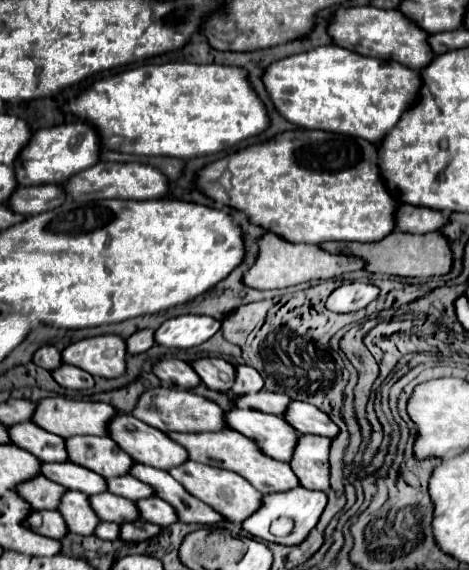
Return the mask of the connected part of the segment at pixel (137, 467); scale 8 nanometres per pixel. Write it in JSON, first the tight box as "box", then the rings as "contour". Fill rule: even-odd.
{"box":[131,463,223,525],"contour":[[[135,463],[131,469],[131,475],[155,487],[155,495],[167,501],[177,511],[179,521],[197,523],[197,525],[215,525],[223,521],[223,515],[207,507],[207,503],[201,503],[199,499],[191,497],[167,471]]]}

